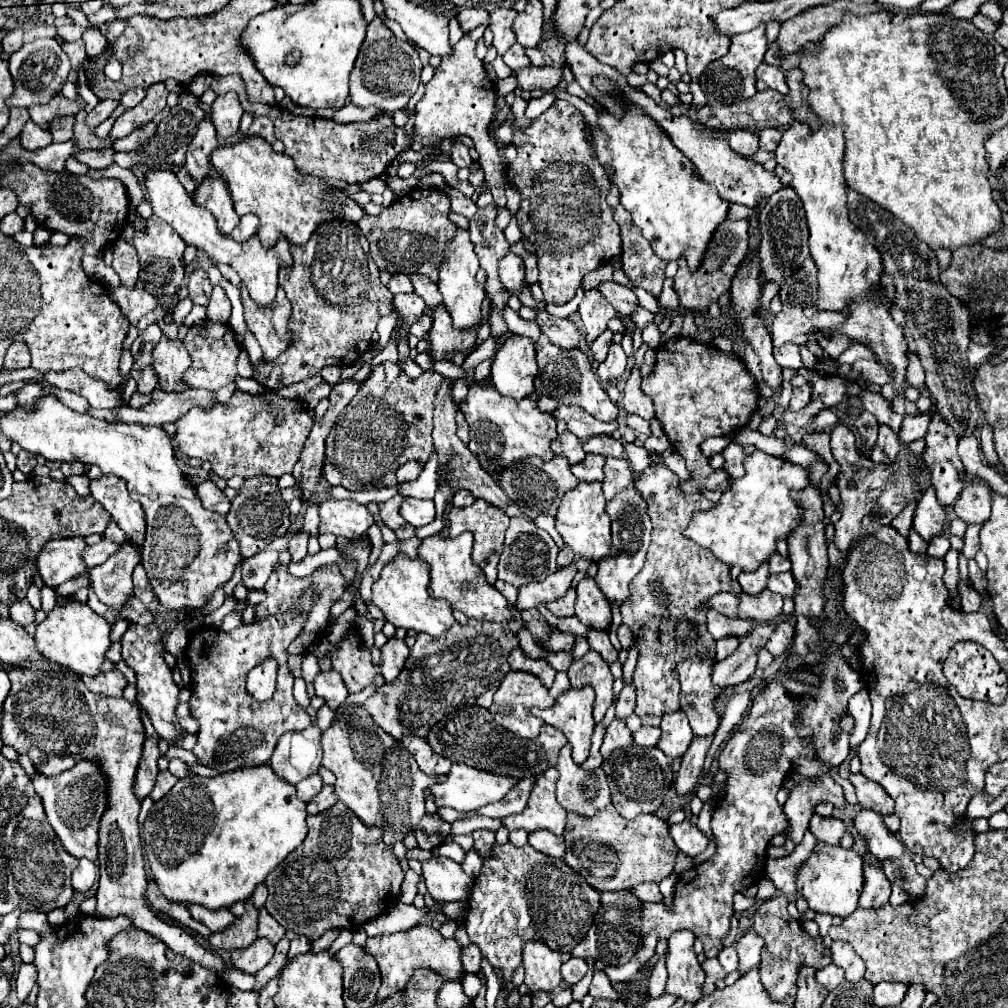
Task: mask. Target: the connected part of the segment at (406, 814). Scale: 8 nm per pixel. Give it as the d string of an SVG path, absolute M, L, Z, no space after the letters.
M360 708L348 710L348 716L334 722L322 732L322 766L336 774L338 798L368 826L376 826L384 832L384 842L394 846L416 830L416 824L426 814L424 810L424 788L440 784L446 774L426 776L414 756L402 746L400 740L392 740L382 728L372 724L370 716Z

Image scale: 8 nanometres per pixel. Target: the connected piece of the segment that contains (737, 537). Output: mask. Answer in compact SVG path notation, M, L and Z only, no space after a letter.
M762 450L750 454L744 468L744 478L732 480L730 492L722 494L716 508L694 514L684 534L698 546L708 548L728 566L740 566L744 572L754 572L776 552L778 540L786 540L788 534L802 524L804 510L790 494L810 486L810 478L804 466L770 456Z

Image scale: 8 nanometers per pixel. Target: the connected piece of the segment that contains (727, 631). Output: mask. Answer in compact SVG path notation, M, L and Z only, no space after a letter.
M708 610L708 632L720 640L720 638L744 638L752 630L752 620L742 618L728 618L716 610Z

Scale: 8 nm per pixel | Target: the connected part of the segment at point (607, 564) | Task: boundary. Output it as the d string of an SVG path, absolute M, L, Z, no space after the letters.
M634 484L628 492L624 492L624 496L616 496L616 500L612 500L612 504L608 506L608 514L612 518L612 540L616 544L618 554L612 558L604 558L598 562L598 574L596 574L596 584L598 588L604 592L606 600L610 604L622 604L624 600L630 598L630 590L628 584L630 580L642 570L644 566L644 558L646 558L646 550L650 544L650 518L646 514L644 508L644 500L640 500L640 496L636 496Z

